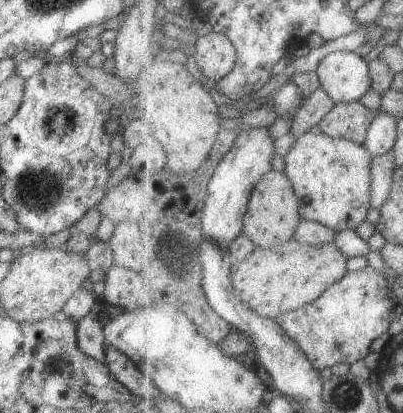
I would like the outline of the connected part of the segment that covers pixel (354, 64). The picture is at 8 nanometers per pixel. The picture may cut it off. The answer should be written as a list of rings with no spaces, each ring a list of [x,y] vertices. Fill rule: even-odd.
[[[339,50],[327,55],[317,73],[337,103],[359,101],[374,88],[369,60],[355,51]]]

